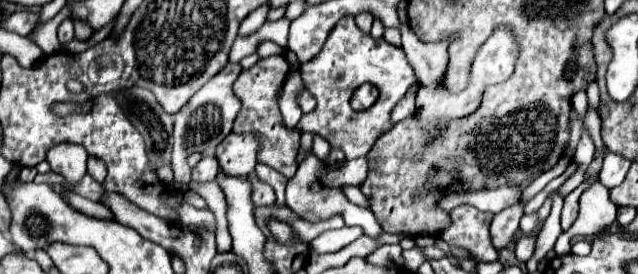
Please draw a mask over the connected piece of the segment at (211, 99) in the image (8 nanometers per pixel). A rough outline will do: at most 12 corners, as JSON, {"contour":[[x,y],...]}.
{"contour":[[228,63],[174,115],[174,183],[188,185],[186,157],[214,153],[232,131],[240,99]]}

